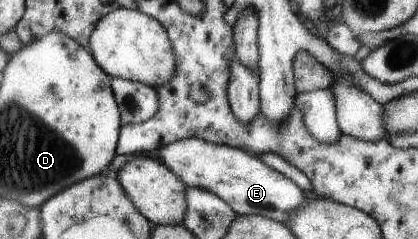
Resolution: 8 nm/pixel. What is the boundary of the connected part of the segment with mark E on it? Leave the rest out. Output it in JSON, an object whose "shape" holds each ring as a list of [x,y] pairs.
{"shape":[[[190,137],[167,144],[160,150],[139,154],[160,160],[188,187],[216,194],[240,216],[258,215],[284,223],[288,222],[292,212],[298,210],[298,206],[304,206],[309,200],[298,184],[266,166],[257,156],[240,148],[230,148]]]}

